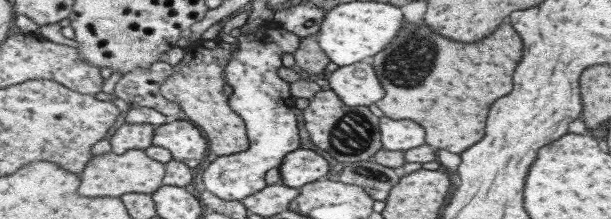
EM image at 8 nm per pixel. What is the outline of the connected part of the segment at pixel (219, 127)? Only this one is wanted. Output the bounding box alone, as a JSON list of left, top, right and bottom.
[159,39,249,157]

